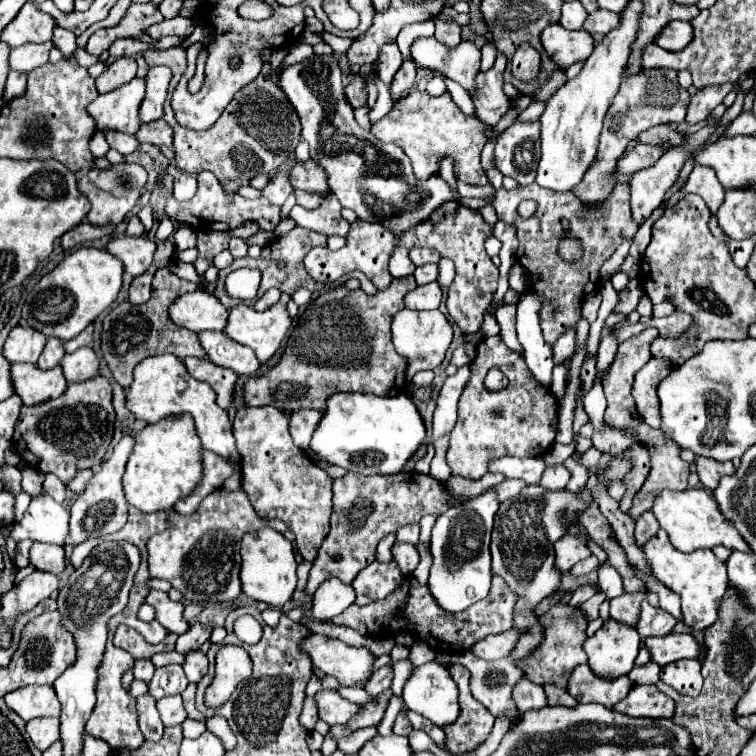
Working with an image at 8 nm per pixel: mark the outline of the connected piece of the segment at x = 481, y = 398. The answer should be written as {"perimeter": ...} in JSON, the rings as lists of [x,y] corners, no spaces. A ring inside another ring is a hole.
{"perimeter":[[[486,337],[476,347],[476,359],[470,365],[472,377],[458,401],[458,423],[450,435],[446,463],[452,475],[464,479],[480,479],[488,473],[490,461],[498,457],[538,457],[544,455],[556,437],[558,401],[552,397],[524,363],[524,355],[508,349],[502,337]],[[496,367],[508,377],[508,387],[490,391],[484,385],[486,373]],[[502,413],[502,415],[498,415]]]}

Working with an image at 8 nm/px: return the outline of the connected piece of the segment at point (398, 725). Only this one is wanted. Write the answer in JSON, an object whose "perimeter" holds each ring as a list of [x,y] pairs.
{"perimeter":[[[400,711],[398,717],[396,717],[396,721],[394,721],[394,733],[396,733],[396,735],[408,735],[410,731],[412,731],[410,719],[408,719],[406,711]]]}

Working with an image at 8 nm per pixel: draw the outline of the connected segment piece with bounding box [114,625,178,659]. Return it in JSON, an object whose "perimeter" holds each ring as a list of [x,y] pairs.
{"perimeter":[[[120,625],[116,629],[116,635],[114,635],[114,643],[128,651],[134,659],[150,659],[152,655],[156,653],[162,653],[162,651],[172,651],[174,645],[176,645],[176,639],[178,635],[176,633],[168,633],[166,639],[158,645],[150,645],[144,641],[144,637],[140,633],[136,633],[134,629],[128,629],[126,625]]]}

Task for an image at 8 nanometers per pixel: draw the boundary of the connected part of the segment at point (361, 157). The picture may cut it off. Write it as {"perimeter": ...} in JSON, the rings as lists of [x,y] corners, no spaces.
{"perimeter":[[[334,53],[322,55],[322,71],[314,71],[314,59],[310,59],[310,63],[288,67],[282,73],[280,87],[300,117],[302,137],[310,145],[310,157],[328,173],[328,185],[340,205],[352,209],[358,219],[376,221],[394,233],[402,233],[428,219],[438,205],[446,201],[462,201],[462,195],[442,177],[434,175],[418,179],[412,173],[404,151],[392,143],[376,141],[370,131],[356,123],[354,109],[348,103],[342,85],[342,69]]]}

